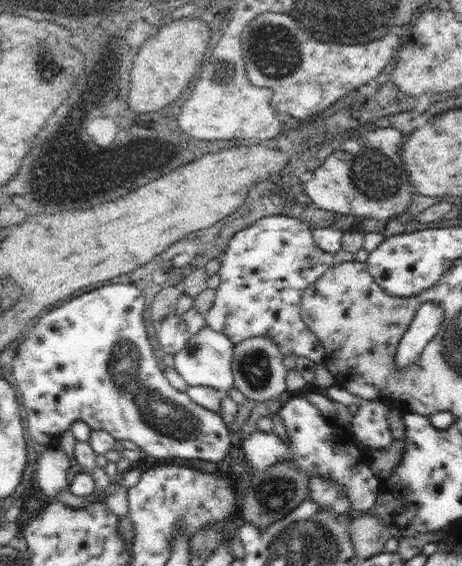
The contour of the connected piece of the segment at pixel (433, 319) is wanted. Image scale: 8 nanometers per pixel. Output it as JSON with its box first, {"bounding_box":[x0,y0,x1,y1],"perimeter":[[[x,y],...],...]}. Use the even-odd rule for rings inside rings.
{"bounding_box":[394,301,444,371],"perimeter":[[[428,301],[418,307],[410,327],[402,336],[396,350],[394,362],[398,371],[406,370],[418,362],[424,346],[442,326],[442,320],[444,320],[444,309],[438,303]]]}

